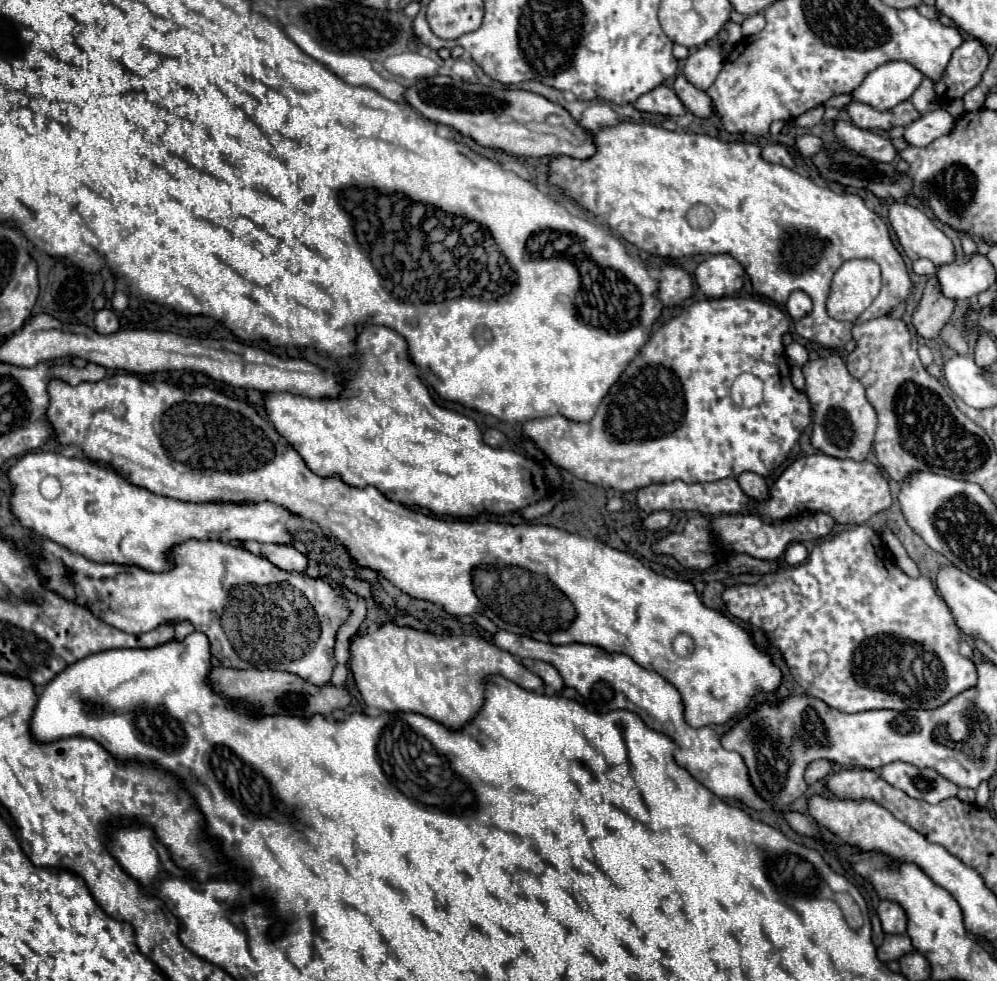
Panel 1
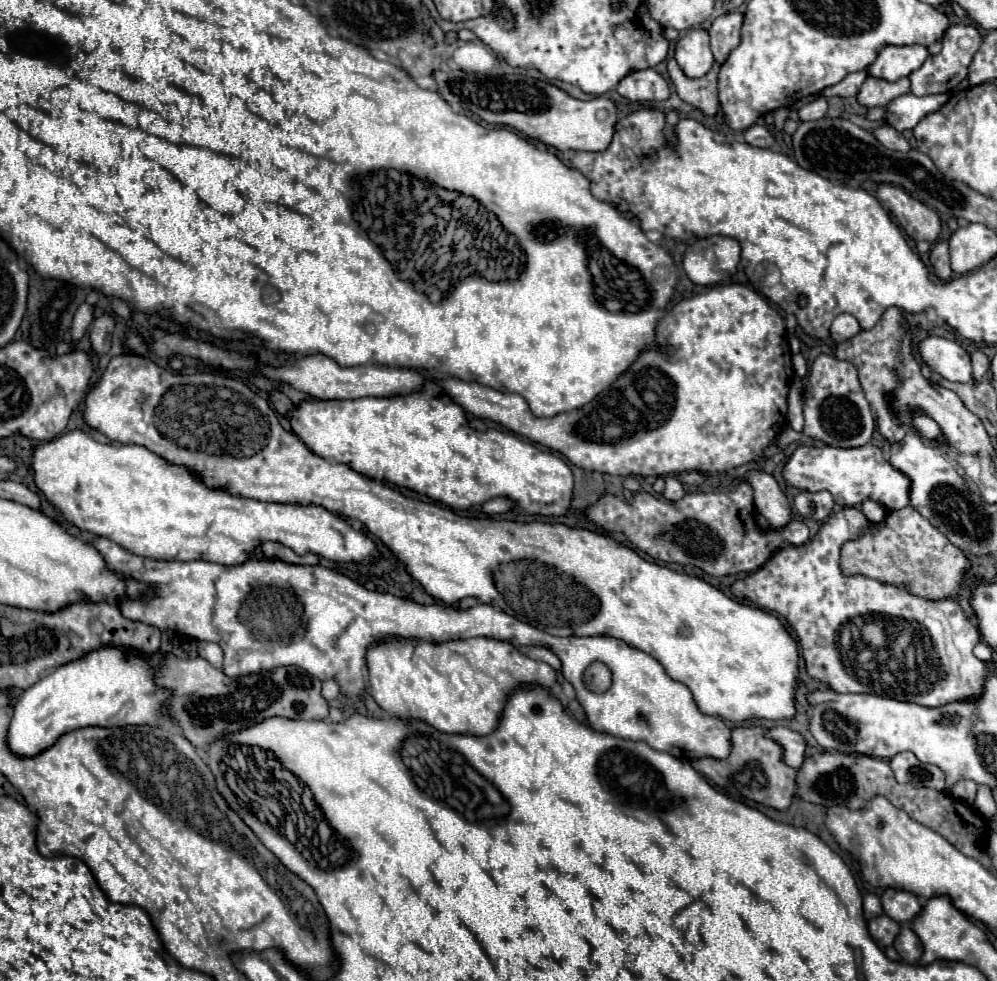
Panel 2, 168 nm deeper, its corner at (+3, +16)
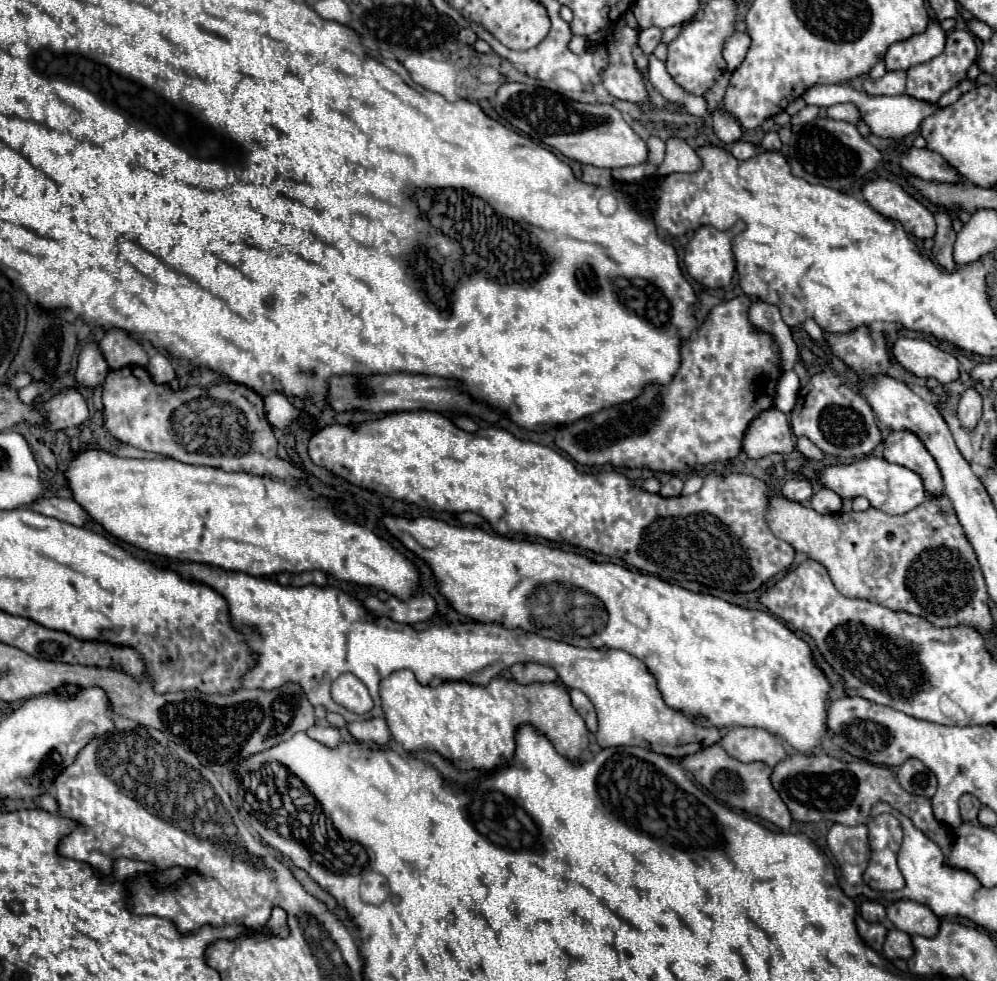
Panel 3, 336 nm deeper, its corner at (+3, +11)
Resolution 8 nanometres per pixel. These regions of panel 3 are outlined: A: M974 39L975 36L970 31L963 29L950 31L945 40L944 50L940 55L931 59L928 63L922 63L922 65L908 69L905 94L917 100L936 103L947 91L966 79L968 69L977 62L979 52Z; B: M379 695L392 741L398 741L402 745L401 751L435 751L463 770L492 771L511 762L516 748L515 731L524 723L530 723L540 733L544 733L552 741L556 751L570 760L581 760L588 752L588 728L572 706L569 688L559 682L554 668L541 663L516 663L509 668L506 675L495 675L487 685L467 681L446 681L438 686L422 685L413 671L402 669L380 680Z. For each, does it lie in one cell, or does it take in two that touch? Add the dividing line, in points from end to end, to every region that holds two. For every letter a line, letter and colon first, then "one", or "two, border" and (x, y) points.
A: one
B: two, border (506, 675), (522, 683), (558, 680)

